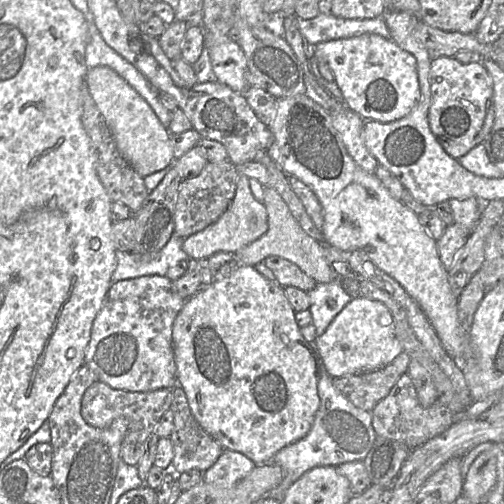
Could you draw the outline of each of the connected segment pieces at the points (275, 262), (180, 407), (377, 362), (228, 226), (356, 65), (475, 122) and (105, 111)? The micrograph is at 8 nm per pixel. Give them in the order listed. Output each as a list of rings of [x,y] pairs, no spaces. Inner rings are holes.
[[[269,256],[264,264],[274,273],[276,281],[283,287],[296,287],[305,292],[316,286],[316,281],[305,274],[296,264],[279,256]]]
[[[181,386],[173,389],[170,409],[174,414],[174,428],[170,435],[174,448],[172,471],[177,474],[191,469],[205,472],[215,464],[224,448],[197,422]]]
[[[353,298],[335,317],[326,331],[316,338],[315,347],[327,374],[332,378],[379,370],[403,352],[402,345],[396,337],[390,310],[380,301],[367,298]]]
[[[240,175],[237,182],[235,196],[228,209],[216,222],[202,231],[185,238],[182,244],[182,249],[188,255],[189,259],[194,260],[200,260],[203,258],[208,259],[217,252],[236,253],[244,246],[260,238],[267,232],[267,229],[268,216],[265,205],[263,202],[257,201],[253,196],[249,185],[249,178]],[[253,217],[256,218],[256,223],[253,228],[251,228],[249,220]]]
[[[365,33],[311,45],[312,57],[327,61],[334,72],[345,105],[365,120],[383,123],[406,116],[420,100],[415,57],[391,38]]]
[[[454,56],[432,59],[429,126],[445,152],[454,159],[467,154],[490,132],[494,121],[493,84],[482,62],[461,63]]]
[[[97,66],[88,70],[86,85],[101,112],[121,156],[142,177],[168,169],[174,159],[170,132],[150,105],[114,70]]]

